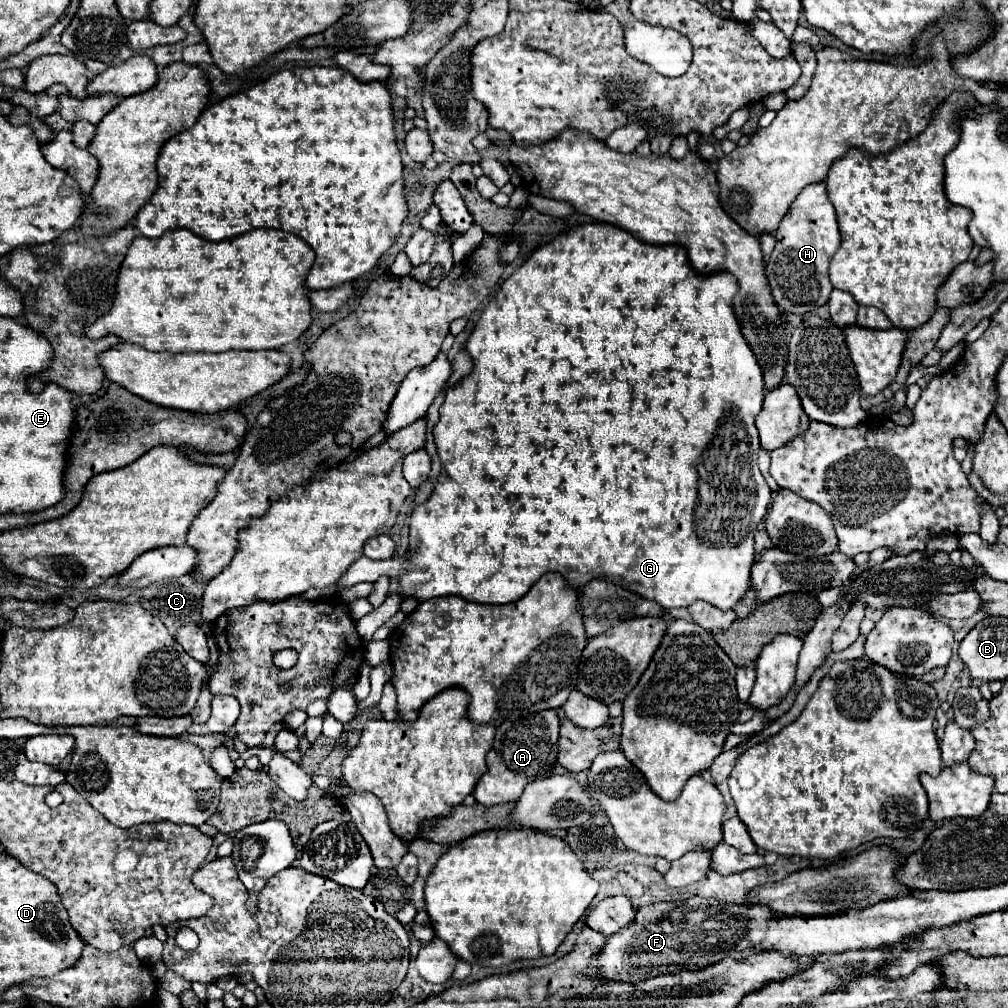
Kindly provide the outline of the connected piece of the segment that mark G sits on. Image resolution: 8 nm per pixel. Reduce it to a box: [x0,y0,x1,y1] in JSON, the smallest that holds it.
[339,222,771,644]

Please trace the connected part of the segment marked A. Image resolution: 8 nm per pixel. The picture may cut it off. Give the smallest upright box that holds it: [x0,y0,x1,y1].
[473,710,559,806]

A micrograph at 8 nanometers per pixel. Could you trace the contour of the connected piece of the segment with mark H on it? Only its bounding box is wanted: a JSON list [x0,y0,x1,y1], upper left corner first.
[765,182,841,316]

